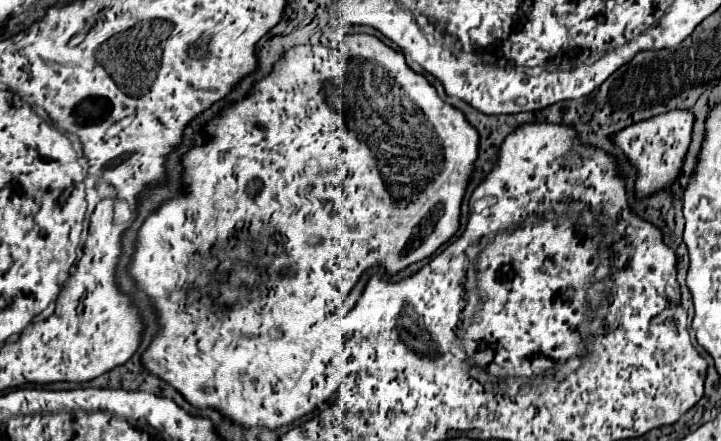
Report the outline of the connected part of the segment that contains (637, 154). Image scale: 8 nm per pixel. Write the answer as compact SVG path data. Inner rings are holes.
M673 109L669 113L661 113L649 117L647 121L629 125L611 135L611 143L619 147L625 153L627 161L637 169L637 179L635 179L637 199L651 197L653 193L665 189L679 177L685 163L685 155L693 139L693 123L695 123L695 115L691 109Z

